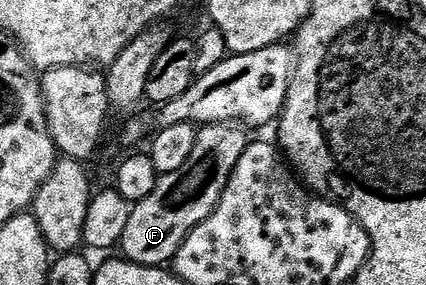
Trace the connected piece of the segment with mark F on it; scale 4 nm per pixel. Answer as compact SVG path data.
M220 122L203 126L196 134L193 153L176 171L163 174L164 185L154 187L156 197L146 195L131 206L126 229L120 236L123 256L135 265L164 267L173 260L188 233L203 226L220 200L224 184L232 173L240 152L248 144L246 132L235 122Z

